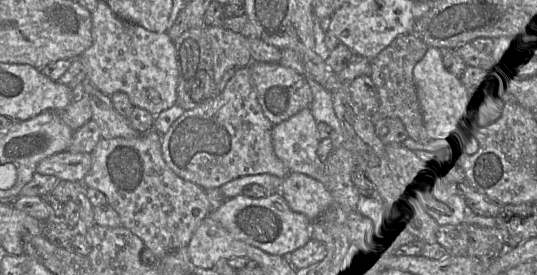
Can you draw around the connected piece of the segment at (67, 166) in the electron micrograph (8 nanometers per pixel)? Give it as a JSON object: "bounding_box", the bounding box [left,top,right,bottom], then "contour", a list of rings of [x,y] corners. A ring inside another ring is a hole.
{"bounding_box":[36,150,91,182],"contour":[[[66,150],[40,161],[36,167],[36,172],[55,176],[59,180],[83,182],[91,164],[91,154],[72,153]]]}

